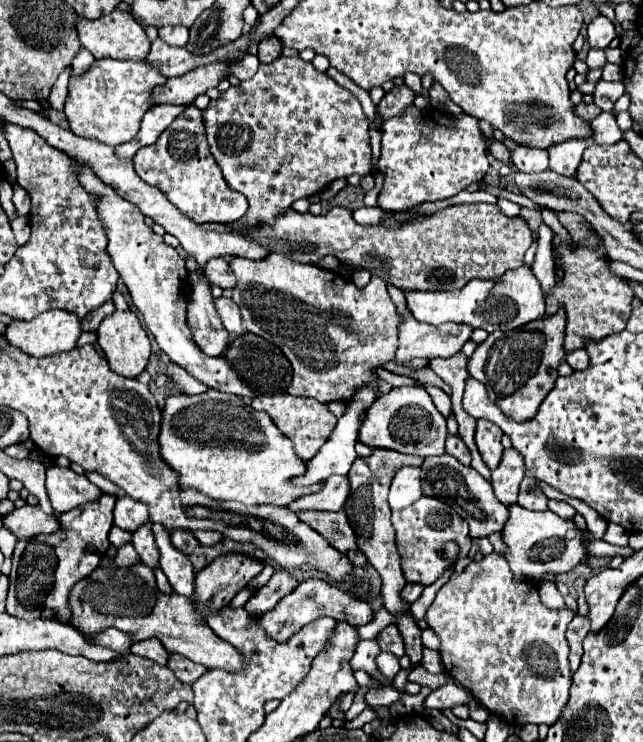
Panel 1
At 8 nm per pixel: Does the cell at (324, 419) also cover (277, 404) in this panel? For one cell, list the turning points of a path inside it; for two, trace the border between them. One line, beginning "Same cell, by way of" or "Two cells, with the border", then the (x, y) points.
Same cell, by way of (323, 416), (307, 412)

